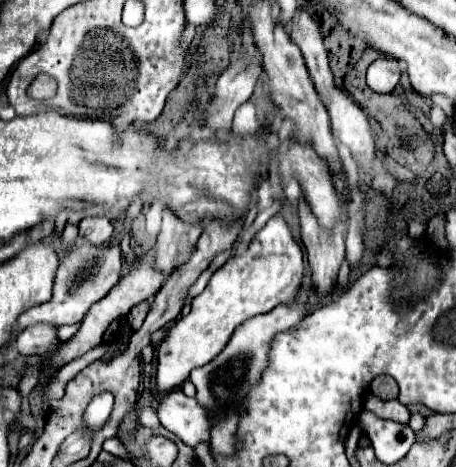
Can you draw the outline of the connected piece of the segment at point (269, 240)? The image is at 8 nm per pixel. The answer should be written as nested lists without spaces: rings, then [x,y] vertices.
[[[275,215],[267,225],[251,239],[243,255],[231,257],[221,269],[217,269],[205,291],[191,299],[191,311],[175,321],[167,337],[157,347],[157,387],[161,393],[179,387],[199,365],[207,365],[217,357],[233,331],[247,319],[269,313],[279,303],[291,303],[301,287],[303,279],[303,251],[295,243],[287,221]]]

